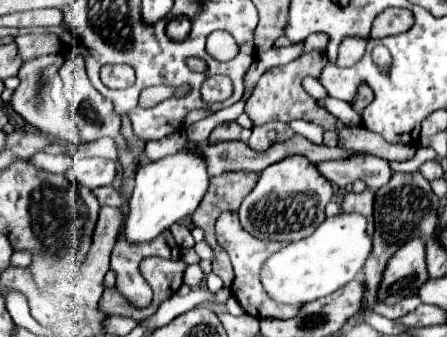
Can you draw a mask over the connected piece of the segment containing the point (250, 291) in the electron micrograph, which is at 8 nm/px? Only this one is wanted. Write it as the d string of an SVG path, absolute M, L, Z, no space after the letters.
M222 213L220 219L216 221L216 237L218 237L218 243L228 251L230 259L232 259L232 265L234 265L234 283L232 283L232 293L234 297L238 299L238 303L242 305L242 309L256 317L256 319L288 319L288 317L296 317L296 311L300 311L300 305L284 305L284 303L278 303L278 301L272 301L268 299L268 293L264 293L264 287L260 285L260 269L264 265L264 261L280 251L284 247L284 243L272 243L272 241L260 241L260 239L254 239L248 231L242 229L240 221L238 221L238 215L236 213Z

